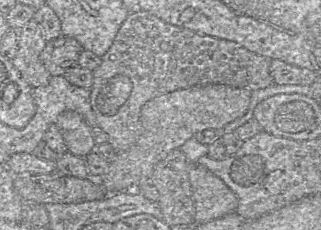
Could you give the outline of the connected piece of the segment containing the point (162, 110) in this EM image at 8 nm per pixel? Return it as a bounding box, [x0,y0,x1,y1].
[97,84,251,193]

